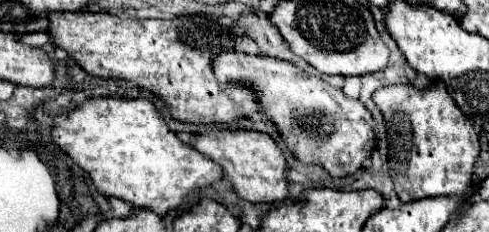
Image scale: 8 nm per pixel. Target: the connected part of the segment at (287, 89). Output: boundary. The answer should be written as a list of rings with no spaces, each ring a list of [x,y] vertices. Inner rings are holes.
[[[222,51],[214,55],[212,71],[218,79],[218,83],[240,83],[252,89],[256,95],[258,105],[262,107],[262,115],[270,119],[276,125],[278,135],[284,139],[290,153],[300,159],[302,163],[316,163],[322,165],[332,177],[346,177],[362,167],[362,163],[370,157],[370,151],[374,149],[374,129],[370,123],[366,123],[360,115],[370,115],[366,107],[358,99],[348,99],[340,89],[330,87],[320,77],[312,77],[302,73],[296,65],[274,59],[274,57],[260,57],[260,55],[246,55],[236,51]]]

